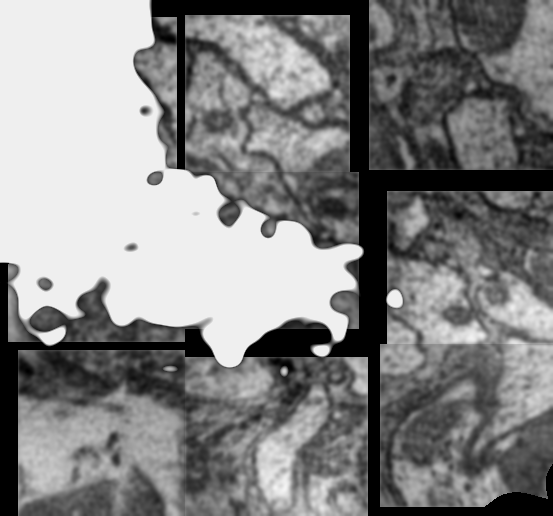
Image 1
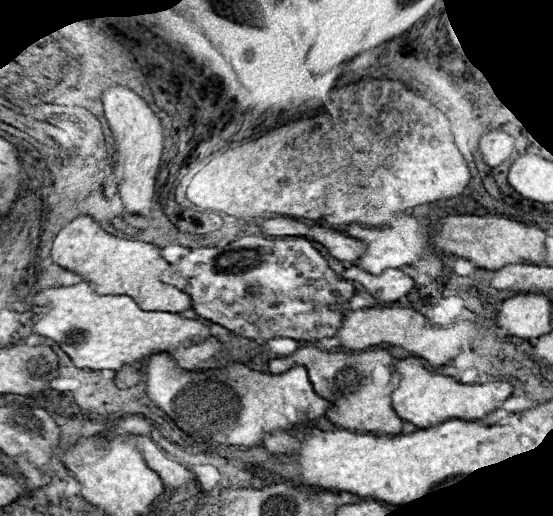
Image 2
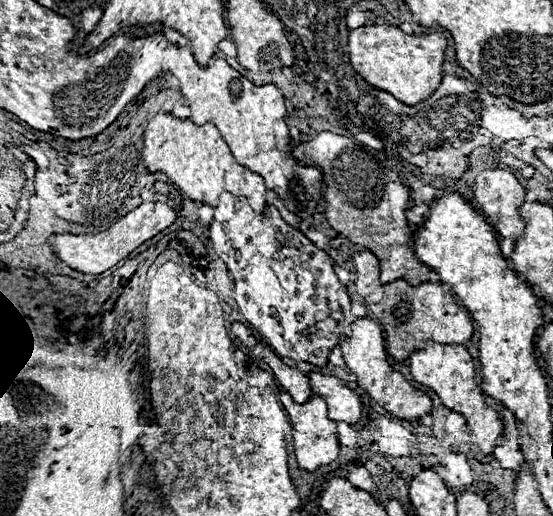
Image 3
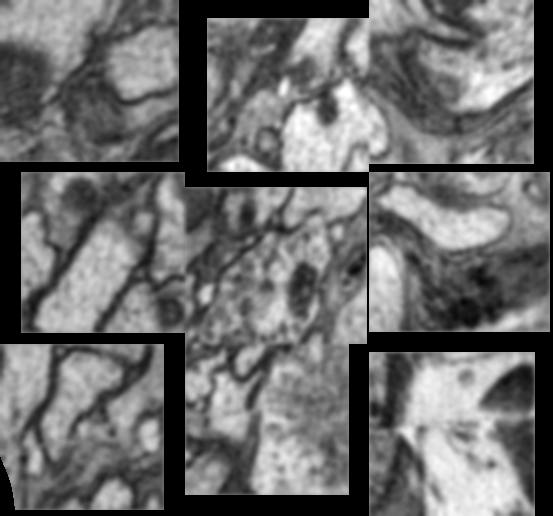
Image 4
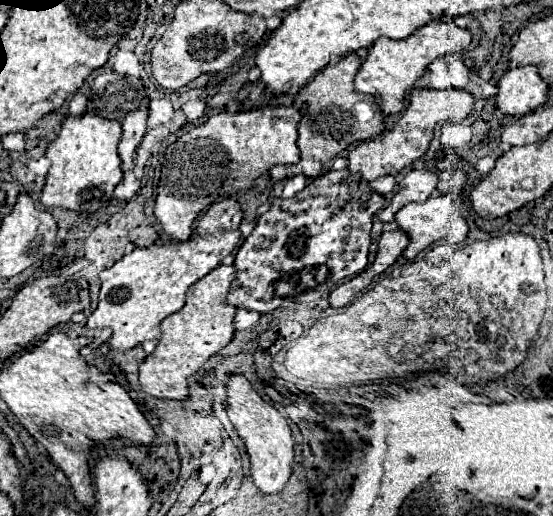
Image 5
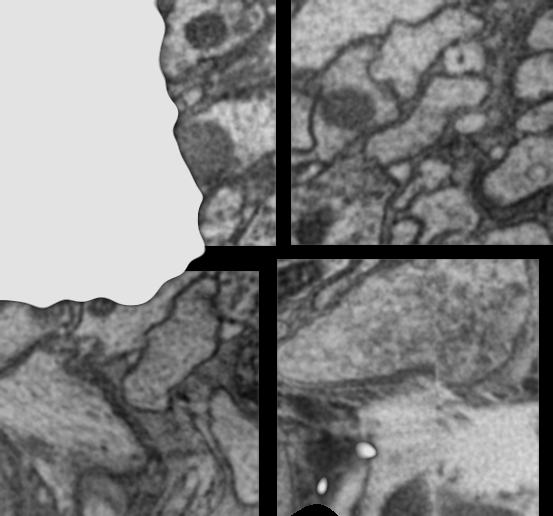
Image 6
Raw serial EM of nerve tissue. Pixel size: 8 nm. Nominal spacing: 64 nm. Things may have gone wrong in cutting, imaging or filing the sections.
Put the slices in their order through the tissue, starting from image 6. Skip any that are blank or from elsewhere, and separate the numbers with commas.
6, 5, 2, 4, 1, 3

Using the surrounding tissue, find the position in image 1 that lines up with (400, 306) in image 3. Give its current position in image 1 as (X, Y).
(225, 126)

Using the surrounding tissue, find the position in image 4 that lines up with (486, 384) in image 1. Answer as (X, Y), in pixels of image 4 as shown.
(379, 32)

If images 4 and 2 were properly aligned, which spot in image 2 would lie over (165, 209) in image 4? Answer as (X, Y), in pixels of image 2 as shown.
(255, 427)

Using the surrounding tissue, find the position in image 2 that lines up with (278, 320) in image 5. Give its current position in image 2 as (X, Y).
(204, 236)

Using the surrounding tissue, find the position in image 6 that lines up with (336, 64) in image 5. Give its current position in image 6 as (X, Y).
(350, 51)

